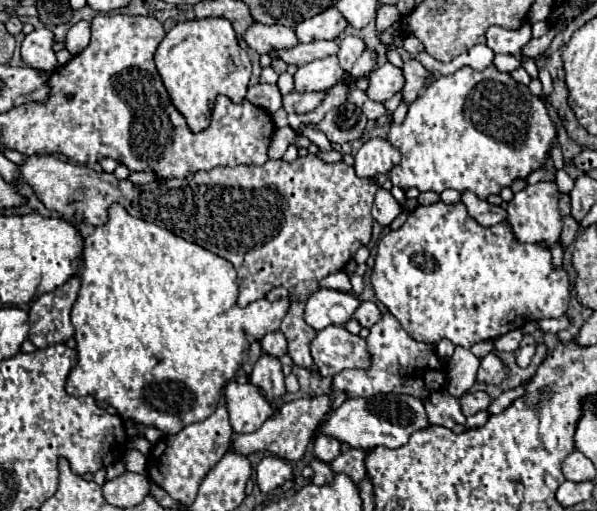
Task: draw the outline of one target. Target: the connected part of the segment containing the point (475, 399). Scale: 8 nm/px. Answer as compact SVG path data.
M466 392L460 398L460 408L464 416L474 416L480 410L486 410L490 406L490 398L486 392Z

